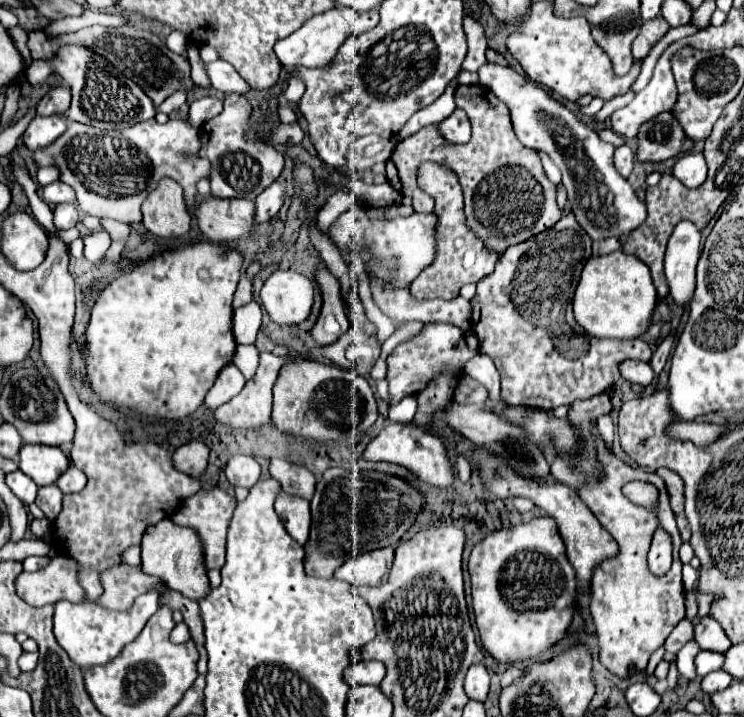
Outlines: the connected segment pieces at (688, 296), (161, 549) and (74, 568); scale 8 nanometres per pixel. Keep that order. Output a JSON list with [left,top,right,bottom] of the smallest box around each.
[[664,222,700,306],[142,518,210,602],[16,556,84,606]]

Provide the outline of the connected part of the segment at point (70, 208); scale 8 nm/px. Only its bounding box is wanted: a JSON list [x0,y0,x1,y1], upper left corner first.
[54,204,80,230]

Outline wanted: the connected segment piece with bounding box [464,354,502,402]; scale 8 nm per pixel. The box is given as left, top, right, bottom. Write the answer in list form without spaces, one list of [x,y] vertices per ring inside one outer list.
[[[484,354],[474,356],[468,362],[468,366],[466,366],[464,372],[486,386],[486,390],[490,394],[490,400],[496,400],[496,402],[502,400],[500,398],[500,374],[498,374],[494,362],[488,356],[484,356]]]

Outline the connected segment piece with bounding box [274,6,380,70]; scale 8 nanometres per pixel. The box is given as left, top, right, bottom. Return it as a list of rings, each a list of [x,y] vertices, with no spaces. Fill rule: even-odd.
[[[336,6],[336,8],[328,10],[328,12],[322,12],[322,14],[312,16],[300,30],[296,30],[296,32],[290,34],[288,38],[280,40],[280,42],[274,46],[274,52],[276,52],[276,56],[280,58],[280,62],[282,62],[282,66],[284,66],[286,70],[290,70],[290,68],[296,66],[296,64],[302,64],[302,66],[308,66],[308,68],[326,66],[326,64],[336,56],[338,48],[342,46],[342,42],[344,42],[348,36],[362,34],[362,32],[374,28],[378,22],[380,22],[378,10],[356,12],[356,10],[352,10],[352,8]]]

